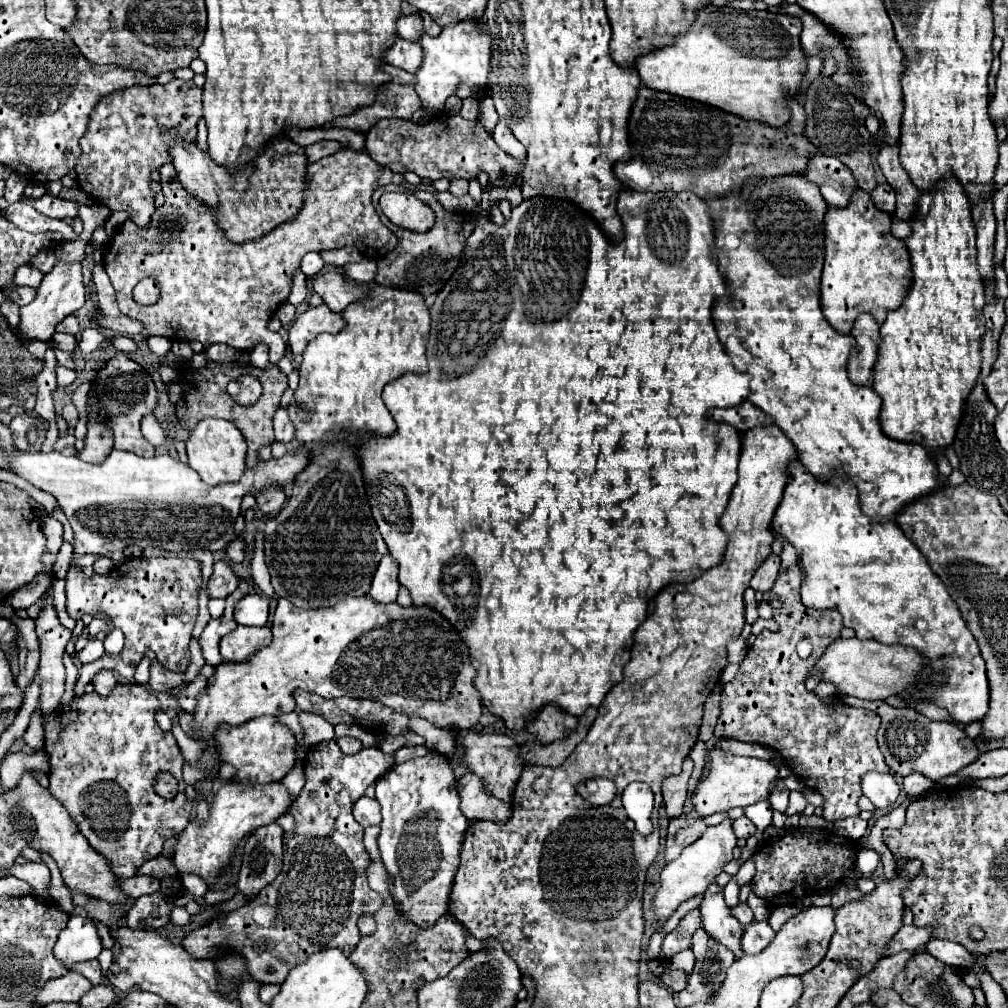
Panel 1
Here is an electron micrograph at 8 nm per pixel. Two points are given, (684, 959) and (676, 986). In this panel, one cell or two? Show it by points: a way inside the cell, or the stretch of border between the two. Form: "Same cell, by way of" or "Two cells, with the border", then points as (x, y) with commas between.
Two cells, with the border (666, 971), (675, 971), (678, 969), (683, 969), (685, 972), (690, 973)

